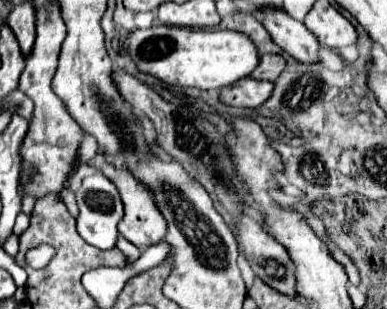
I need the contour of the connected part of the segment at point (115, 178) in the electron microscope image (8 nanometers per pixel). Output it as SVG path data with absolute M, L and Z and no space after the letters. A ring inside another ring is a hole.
M96 154L90 164L92 166L98 166L102 170L102 174L108 176L118 186L118 190L120 190L120 196L122 196L122 202L124 202L124 218L118 224L120 234L128 242L132 242L134 246L138 246L138 248L148 248L148 246L160 242L164 238L164 234L166 234L166 220L160 214L160 210L156 208L156 202L152 200L150 190L144 188L138 180L132 178L132 174L122 166L120 158L108 158L104 154Z

